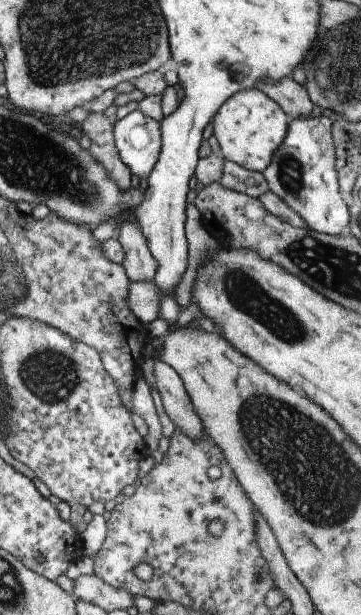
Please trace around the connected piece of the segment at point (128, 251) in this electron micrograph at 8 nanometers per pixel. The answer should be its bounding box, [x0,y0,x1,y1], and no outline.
[115,222,157,282]

